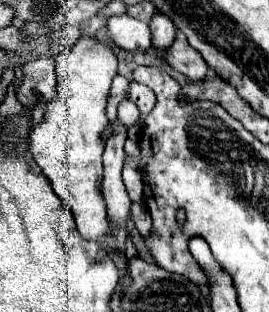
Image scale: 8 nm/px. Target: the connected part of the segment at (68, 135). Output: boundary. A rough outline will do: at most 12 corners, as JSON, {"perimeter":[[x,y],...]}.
{"perimeter":[[95,37],[55,61],[29,151],[81,237],[109,235],[101,133],[117,75]]}

